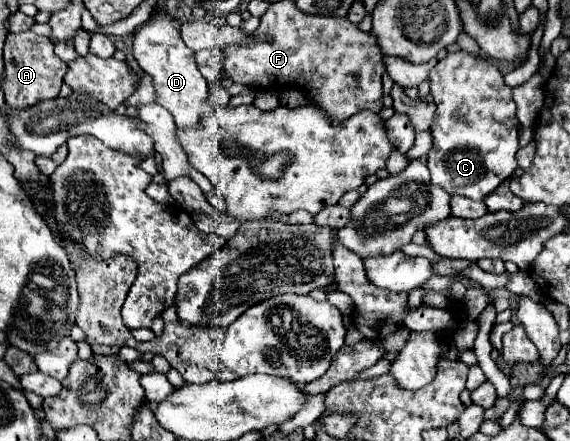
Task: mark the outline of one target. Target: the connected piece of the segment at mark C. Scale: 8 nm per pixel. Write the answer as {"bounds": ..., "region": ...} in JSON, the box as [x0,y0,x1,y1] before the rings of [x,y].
{"bounds":[428,51,519,201],"region":[[[458,51],[440,59],[430,71],[430,93],[436,103],[434,121],[430,125],[432,149],[428,151],[428,169],[432,173],[432,181],[442,185],[450,195],[464,195],[482,201],[518,167],[514,155],[518,151],[519,122],[516,119],[516,105],[512,101],[512,89],[504,83],[504,77],[496,65],[484,57],[478,59],[466,51]]]}

